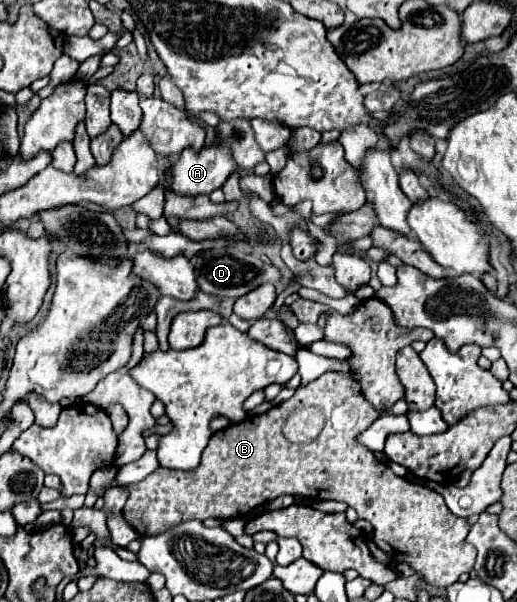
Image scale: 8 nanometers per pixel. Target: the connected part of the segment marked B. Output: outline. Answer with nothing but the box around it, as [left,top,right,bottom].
[123,372,475,586]

